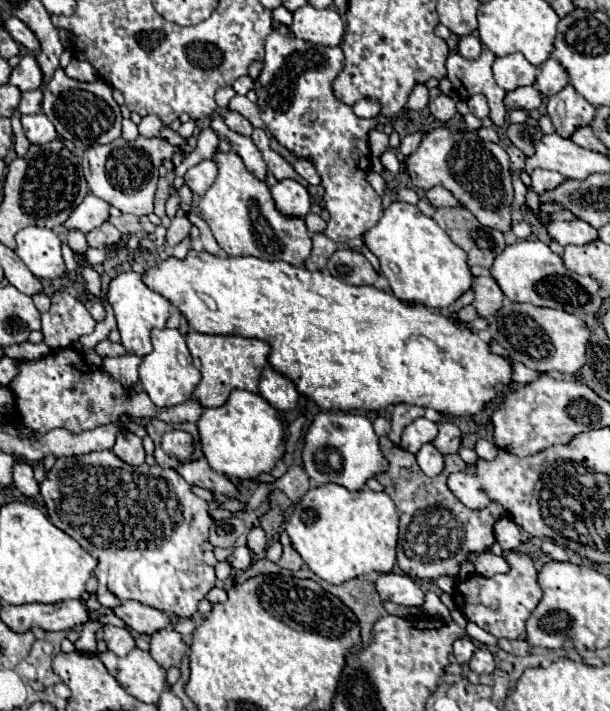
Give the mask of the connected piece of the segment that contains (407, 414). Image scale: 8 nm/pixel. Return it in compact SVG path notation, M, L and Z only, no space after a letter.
M406 403L394 405L394 409L392 409L392 417L390 417L390 421L392 421L392 429L390 429L390 433L388 433L390 441L392 441L394 445L398 445L404 427L406 427L408 423L412 423L414 419L422 417L422 415L424 415L424 409L422 409L422 407L406 405Z

